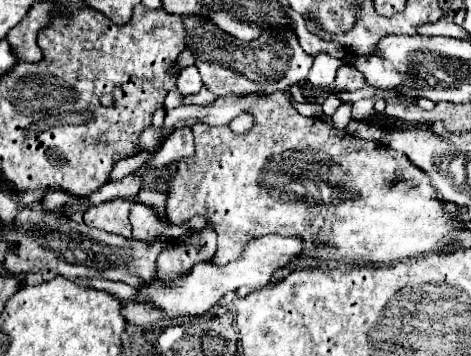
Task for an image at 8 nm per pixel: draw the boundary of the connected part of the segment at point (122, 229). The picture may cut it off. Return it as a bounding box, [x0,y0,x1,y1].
[84,200,132,240]

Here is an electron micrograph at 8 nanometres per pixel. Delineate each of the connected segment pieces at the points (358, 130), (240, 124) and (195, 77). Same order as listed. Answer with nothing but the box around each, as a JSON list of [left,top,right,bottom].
[[343,120,382,140],[230,113,254,134],[177,65,203,95]]

